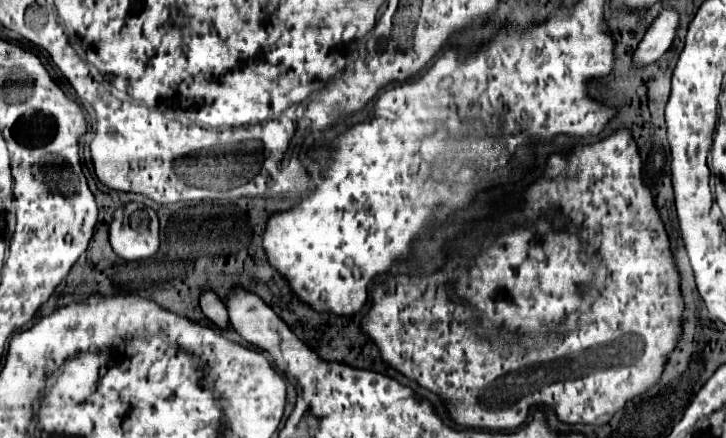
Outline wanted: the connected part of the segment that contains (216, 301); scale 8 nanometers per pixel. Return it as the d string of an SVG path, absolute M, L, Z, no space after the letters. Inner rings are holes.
M203 289L201 295L199 295L199 305L205 313L205 317L209 317L213 323L225 327L229 323L229 317L227 317L227 309L223 305L223 301L219 299L219 295L211 289Z

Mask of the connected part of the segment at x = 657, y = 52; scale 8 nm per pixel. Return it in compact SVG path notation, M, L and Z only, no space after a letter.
M665 7L653 25L649 25L643 41L635 51L635 65L647 65L657 61L673 43L679 29L679 13L675 7Z

